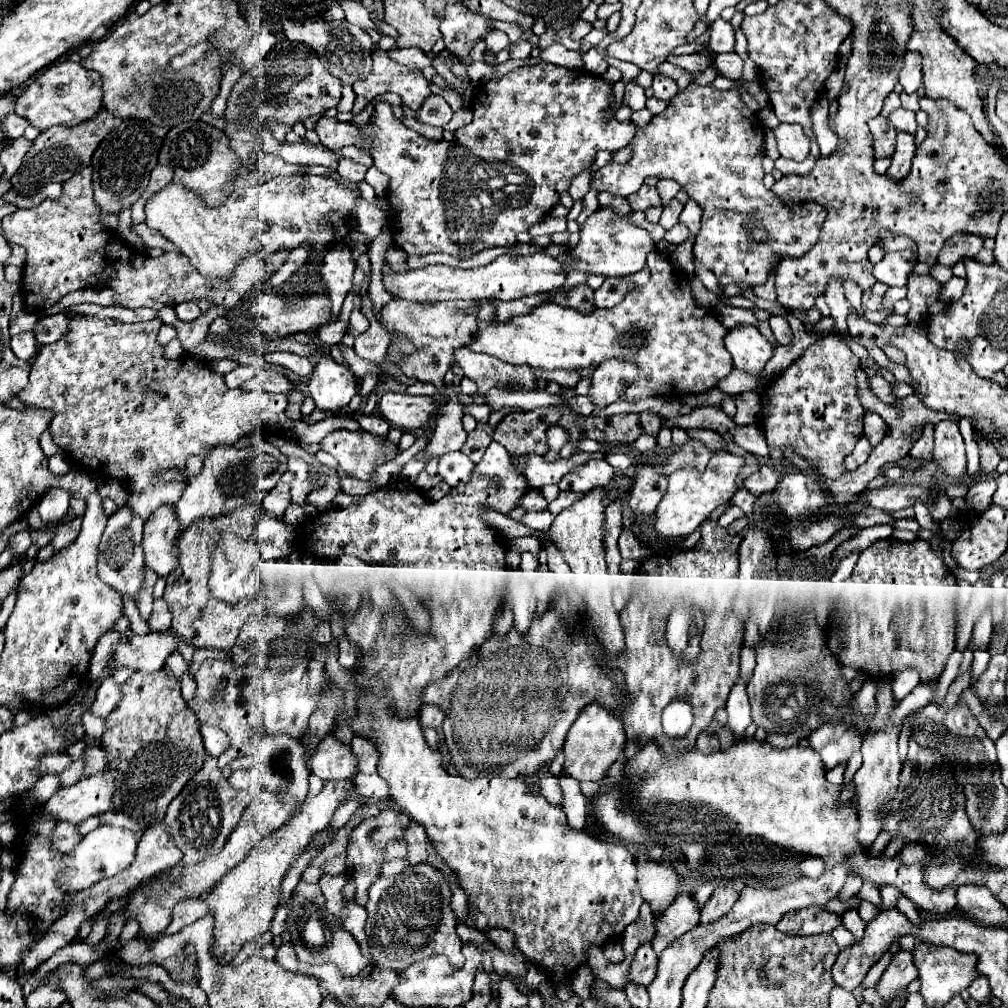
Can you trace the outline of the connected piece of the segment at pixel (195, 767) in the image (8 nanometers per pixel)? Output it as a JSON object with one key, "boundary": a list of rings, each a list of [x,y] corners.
{"boundary":[[[160,669],[156,673],[132,673],[126,683],[122,683],[122,701],[116,705],[116,709],[106,717],[106,729],[100,739],[100,747],[108,753],[108,769],[116,771],[114,783],[114,807],[116,811],[128,813],[136,819],[136,823],[142,823],[144,827],[150,827],[164,819],[168,805],[172,799],[188,785],[188,781],[202,769],[204,761],[208,759],[208,753],[202,743],[200,735],[200,723],[194,715],[194,711],[186,705],[180,693],[180,683],[168,669]]]}

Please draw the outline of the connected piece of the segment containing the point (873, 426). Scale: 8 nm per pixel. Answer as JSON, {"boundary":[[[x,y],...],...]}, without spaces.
{"boundary":[[[866,413],[864,415],[864,431],[862,435],[870,439],[870,445],[876,447],[884,439],[884,421],[876,413]]]}

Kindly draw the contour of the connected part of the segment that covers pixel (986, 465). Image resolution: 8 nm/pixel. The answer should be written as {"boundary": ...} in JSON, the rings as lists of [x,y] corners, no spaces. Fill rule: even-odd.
{"boundary":[[[980,441],[978,446],[980,449],[980,468],[985,474],[991,474],[996,470],[1001,457],[991,445],[984,441]]]}

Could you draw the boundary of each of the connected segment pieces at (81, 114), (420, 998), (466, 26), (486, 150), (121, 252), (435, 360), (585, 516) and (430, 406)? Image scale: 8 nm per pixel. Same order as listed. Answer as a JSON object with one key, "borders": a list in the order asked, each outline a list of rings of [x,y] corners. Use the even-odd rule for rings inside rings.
{"borders":[[[[64,61],[44,71],[32,85],[28,85],[16,105],[16,113],[26,117],[30,125],[44,131],[54,125],[78,125],[94,119],[102,109],[102,79],[96,71],[84,69],[80,63]]],[[[466,943],[466,965],[462,969],[450,967],[450,963],[448,963],[448,959],[444,959],[444,955],[440,955],[440,957],[434,955],[432,959],[412,963],[408,969],[404,969],[400,973],[400,983],[390,991],[390,997],[406,1007],[456,1007],[456,1005],[464,1005],[472,995],[472,981],[474,981],[474,975],[476,975],[480,961],[482,961],[480,951],[476,947],[472,947],[470,943]]],[[[448,5],[440,31],[444,35],[446,49],[454,53],[456,57],[464,59],[464,63],[472,63],[470,49],[494,29],[491,24],[491,19],[484,19],[482,15],[476,15],[474,11],[466,11],[466,7]]],[[[544,61],[484,83],[474,91],[474,99],[480,99],[480,105],[472,105],[472,111],[480,111],[480,115],[474,115],[472,123],[464,127],[464,133],[456,137],[456,143],[444,141],[434,145],[434,141],[398,121],[392,105],[386,101],[374,105],[374,113],[364,127],[340,123],[336,117],[320,117],[316,123],[316,133],[324,147],[332,151],[340,151],[346,145],[366,149],[374,159],[374,167],[390,177],[392,235],[396,245],[408,255],[448,253],[468,259],[486,247],[514,245],[516,235],[540,221],[560,201],[560,195],[570,189],[572,179],[594,165],[600,149],[622,149],[634,139],[638,129],[632,121],[620,123],[616,117],[606,119],[612,111],[612,87],[600,75],[582,69],[572,71]]],[[[86,167],[64,181],[60,199],[44,199],[38,207],[6,215],[2,225],[8,243],[26,249],[24,277],[20,281],[26,311],[48,309],[72,291],[88,287],[102,289],[106,285],[114,293],[114,305],[126,309],[152,307],[158,311],[194,299],[206,299],[210,305],[234,309],[240,303],[242,293],[254,287],[264,275],[258,255],[242,259],[232,279],[220,281],[200,275],[184,255],[164,253],[160,257],[150,257],[144,251],[132,249],[132,245],[118,237],[116,229],[106,229],[100,221],[100,209],[96,207],[92,193],[92,167]]],[[[390,299],[382,311],[380,311],[380,325],[396,339],[406,337],[416,351],[412,355],[402,357],[400,369],[408,377],[416,377],[420,381],[430,381],[440,391],[442,405],[445,405],[449,398],[442,391],[443,379],[446,371],[456,363],[454,351],[466,347],[472,337],[478,331],[478,301],[440,301],[440,303],[418,303],[418,301],[406,301],[406,299]]],[[[590,491],[584,495],[584,499],[576,501],[572,507],[564,509],[560,515],[556,515],[548,535],[550,541],[560,549],[564,561],[570,565],[572,571],[576,573],[586,573],[586,571],[604,571],[606,569],[606,559],[604,559],[604,545],[602,545],[602,525],[604,525],[604,499],[606,491]]],[[[388,391],[378,401],[378,409],[382,417],[398,429],[404,431],[418,431],[426,429],[430,417],[438,411],[438,403],[432,397],[412,397],[406,393]]]]}

